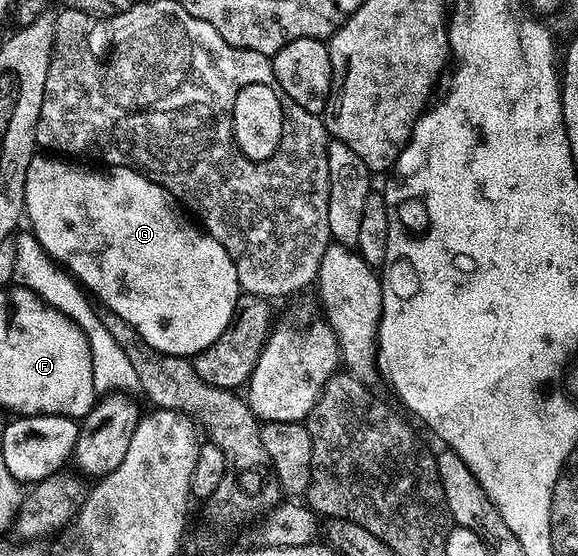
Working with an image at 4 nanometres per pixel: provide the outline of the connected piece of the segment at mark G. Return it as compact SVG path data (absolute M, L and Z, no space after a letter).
M44 152L37 153L30 160L30 168L26 168L24 185L24 212L26 222L32 225L29 226L30 233L40 241L45 252L55 262L60 263L101 307L122 316L122 320L126 320L126 324L133 326L138 336L142 336L142 340L150 344L150 348L163 354L177 354L180 358L195 356L206 348L210 348L210 344L214 344L214 340L218 340L218 336L222 336L222 332L231 326L236 312L236 302L242 293L238 284L238 272L234 268L234 260L230 260L230 252L226 252L226 248L222 248L222 244L218 244L214 236L210 236L208 231L197 225L183 209L178 208L169 194L154 180L150 180L147 174L132 170L129 166L108 166L100 168L104 170L91 170L90 167L79 166L76 162L79 161L69 160L64 156L49 156Z

